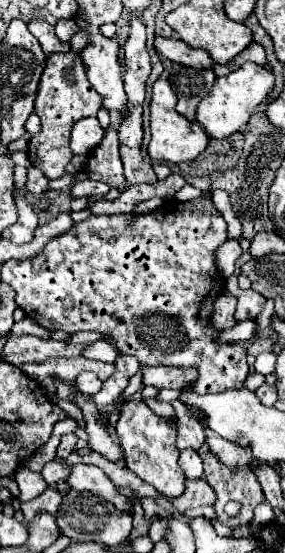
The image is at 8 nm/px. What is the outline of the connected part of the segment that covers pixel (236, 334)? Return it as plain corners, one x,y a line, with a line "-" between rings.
256,319
240,321
240,323
236,323
232,329
226,329
220,337
222,337
222,341
238,341
238,343
240,343
240,341
248,341
248,339
254,337
256,327
258,327

